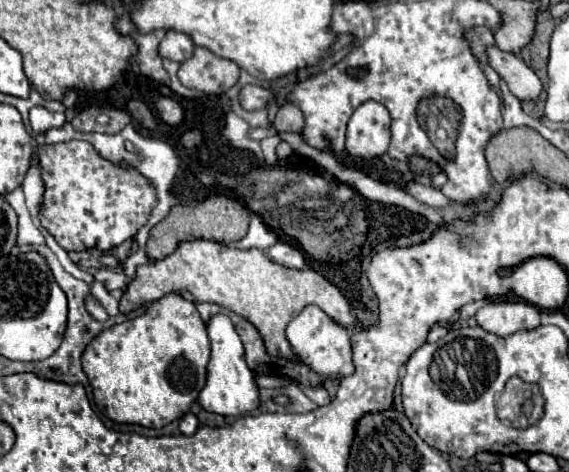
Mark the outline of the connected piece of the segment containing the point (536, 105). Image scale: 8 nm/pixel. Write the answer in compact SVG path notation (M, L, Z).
M543 91L537 101L523 101L521 105L523 105L523 111L527 115L531 115L531 117L543 117L543 113L545 113L545 101L547 101L547 91Z

